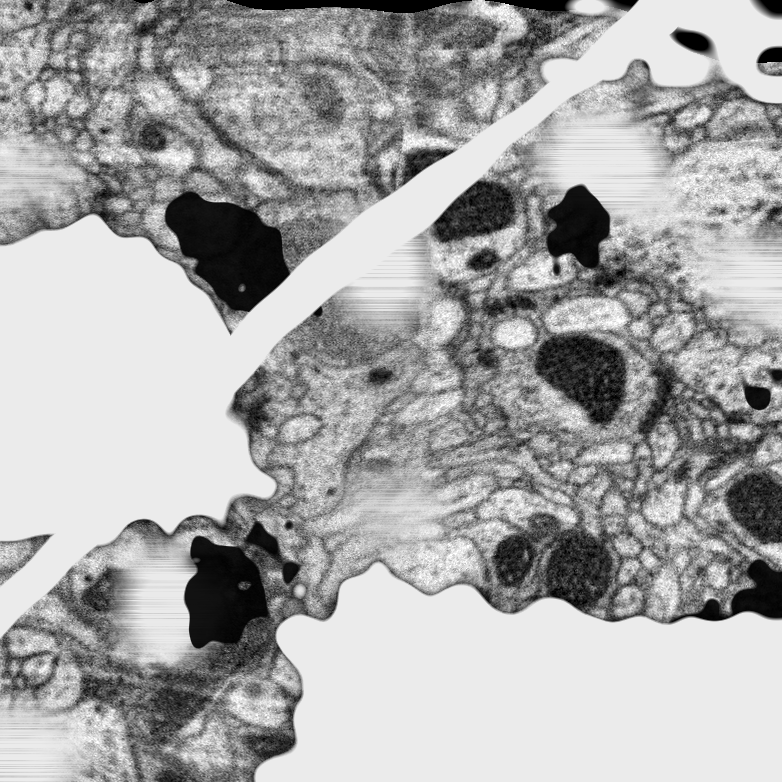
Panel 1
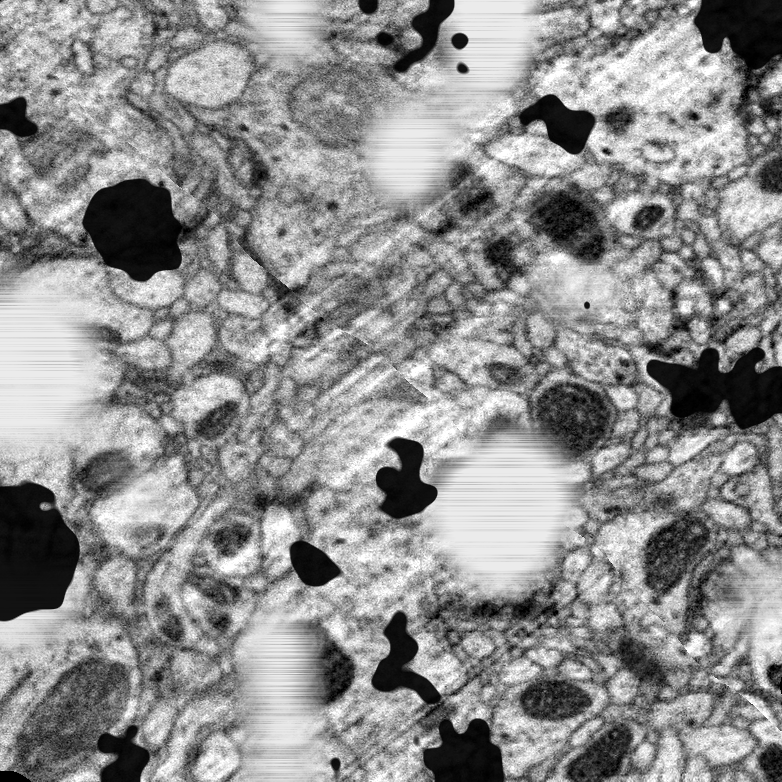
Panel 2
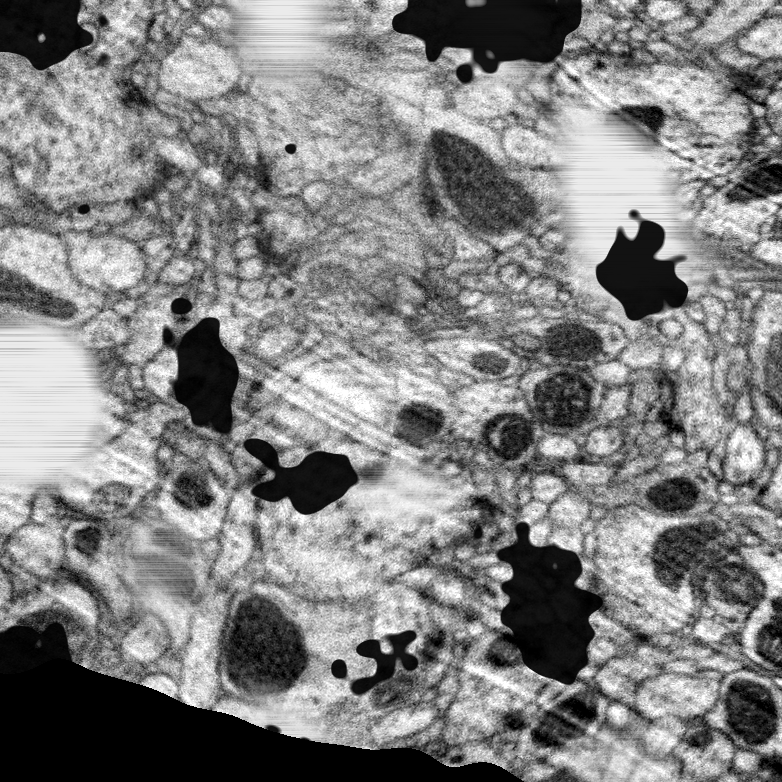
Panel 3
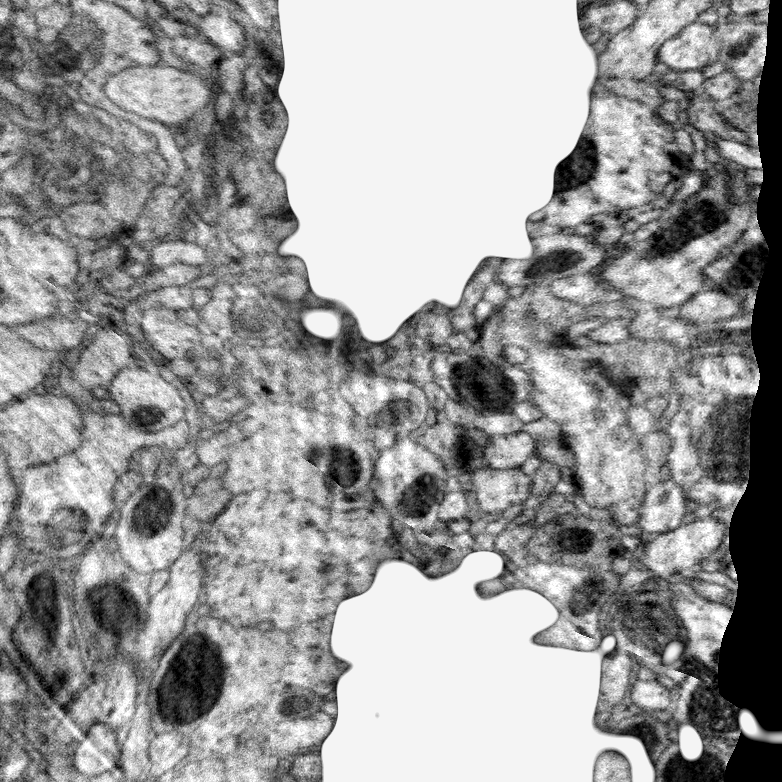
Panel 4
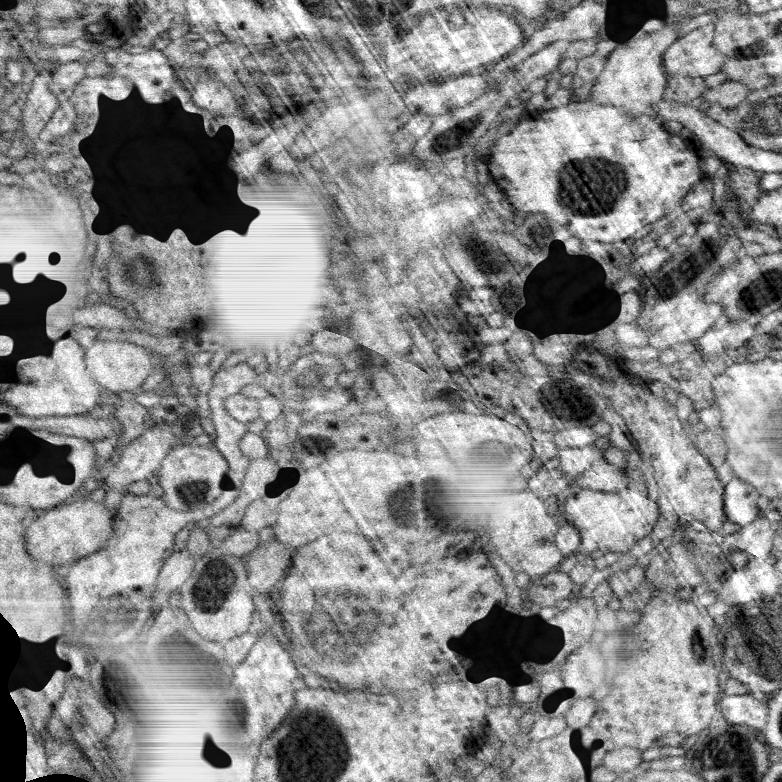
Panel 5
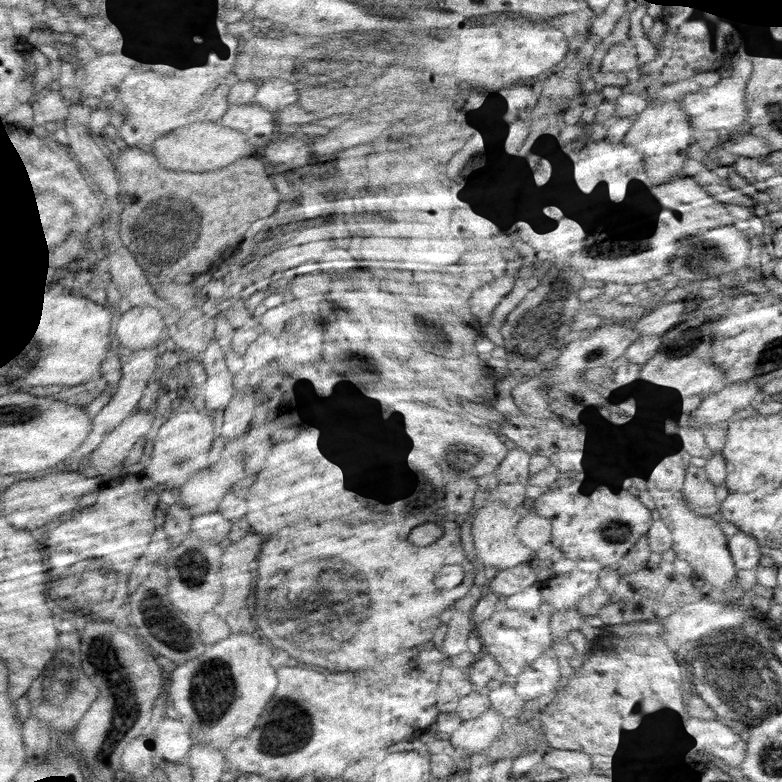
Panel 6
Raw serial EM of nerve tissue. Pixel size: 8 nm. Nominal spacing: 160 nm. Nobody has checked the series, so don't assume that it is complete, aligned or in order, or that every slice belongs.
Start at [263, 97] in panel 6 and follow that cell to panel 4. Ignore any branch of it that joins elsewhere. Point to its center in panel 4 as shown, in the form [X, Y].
[222, 31]

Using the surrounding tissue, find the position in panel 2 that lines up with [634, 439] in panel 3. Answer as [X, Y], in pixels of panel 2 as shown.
[631, 456]

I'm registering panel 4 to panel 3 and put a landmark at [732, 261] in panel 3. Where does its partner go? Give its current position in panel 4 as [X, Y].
[683, 312]

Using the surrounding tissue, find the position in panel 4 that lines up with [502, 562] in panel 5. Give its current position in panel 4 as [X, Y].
[403, 534]

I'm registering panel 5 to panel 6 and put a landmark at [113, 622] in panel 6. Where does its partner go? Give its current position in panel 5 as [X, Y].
[129, 663]

